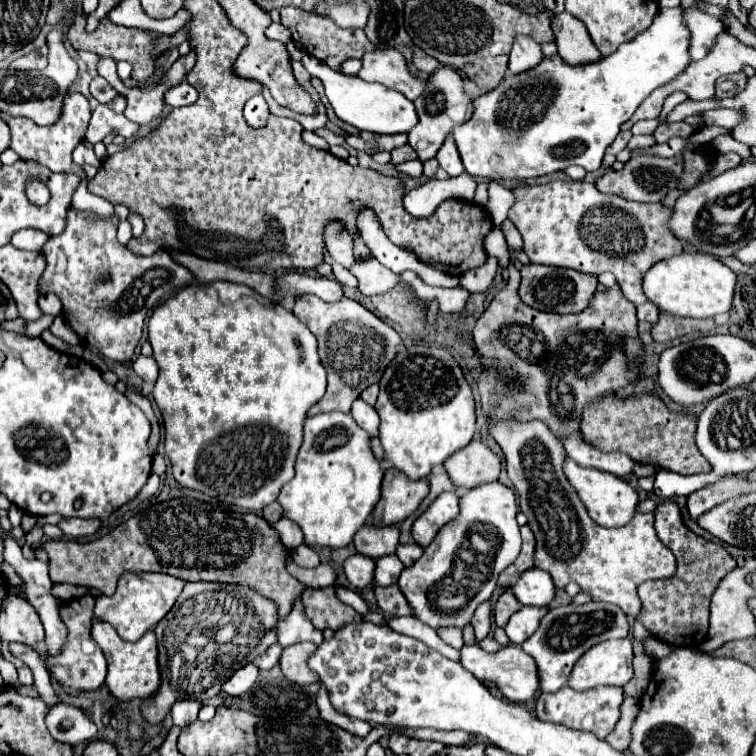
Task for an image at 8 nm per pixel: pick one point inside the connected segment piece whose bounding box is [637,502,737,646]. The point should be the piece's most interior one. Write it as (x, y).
(672, 611)

